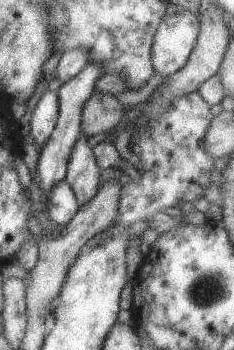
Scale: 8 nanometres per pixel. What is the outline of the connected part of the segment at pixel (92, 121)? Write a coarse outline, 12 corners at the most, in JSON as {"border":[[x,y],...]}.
{"border":[[94,91],[81,110],[81,134],[107,136],[126,113]]}

